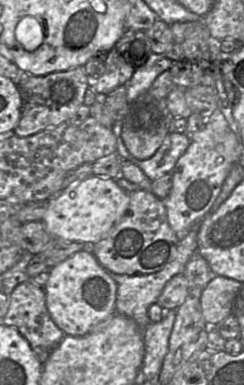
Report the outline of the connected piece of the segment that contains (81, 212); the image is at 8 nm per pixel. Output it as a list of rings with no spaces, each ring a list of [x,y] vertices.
[[[91,175],[78,183],[71,183],[47,201],[48,208],[42,222],[52,238],[90,246],[106,237],[125,214],[129,194],[115,179]]]

